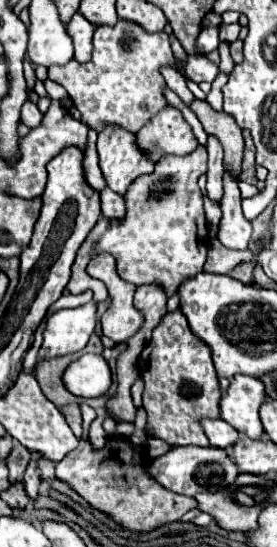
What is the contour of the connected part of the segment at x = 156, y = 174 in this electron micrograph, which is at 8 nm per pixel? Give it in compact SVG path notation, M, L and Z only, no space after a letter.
M198 144L198 148L186 156L166 154L166 158L156 164L152 174L136 178L124 194L126 216L122 220L108 220L106 216L100 216L86 242L80 246L68 282L70 294L80 294L90 289L96 303L107 299L105 285L86 272L90 258L100 252L112 254L116 260L140 260L140 284L158 282L164 286L168 296L172 296L184 280L200 274L208 254L208 228L202 206L204 196L196 182L204 172L206 148Z

